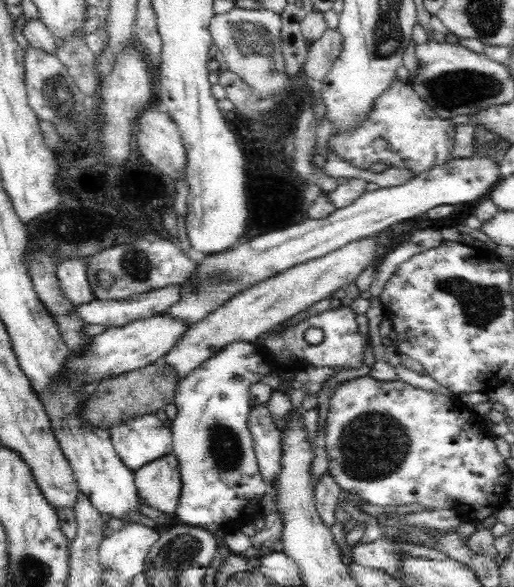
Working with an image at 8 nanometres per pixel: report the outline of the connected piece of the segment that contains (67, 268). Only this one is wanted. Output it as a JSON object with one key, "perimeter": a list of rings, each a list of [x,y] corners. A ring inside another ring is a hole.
{"perimeter":[[[66,257],[56,268],[64,297],[68,297],[75,306],[88,304],[95,299],[90,281],[86,277],[87,265],[82,259],[83,257]]]}

